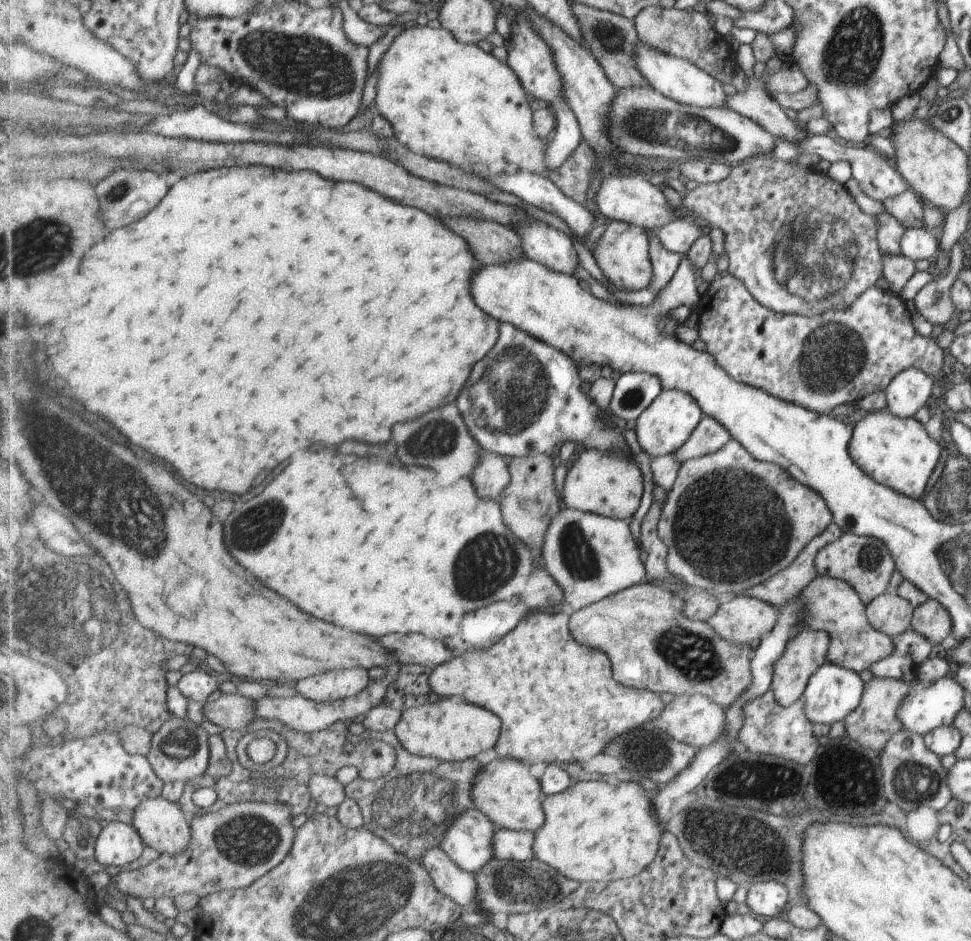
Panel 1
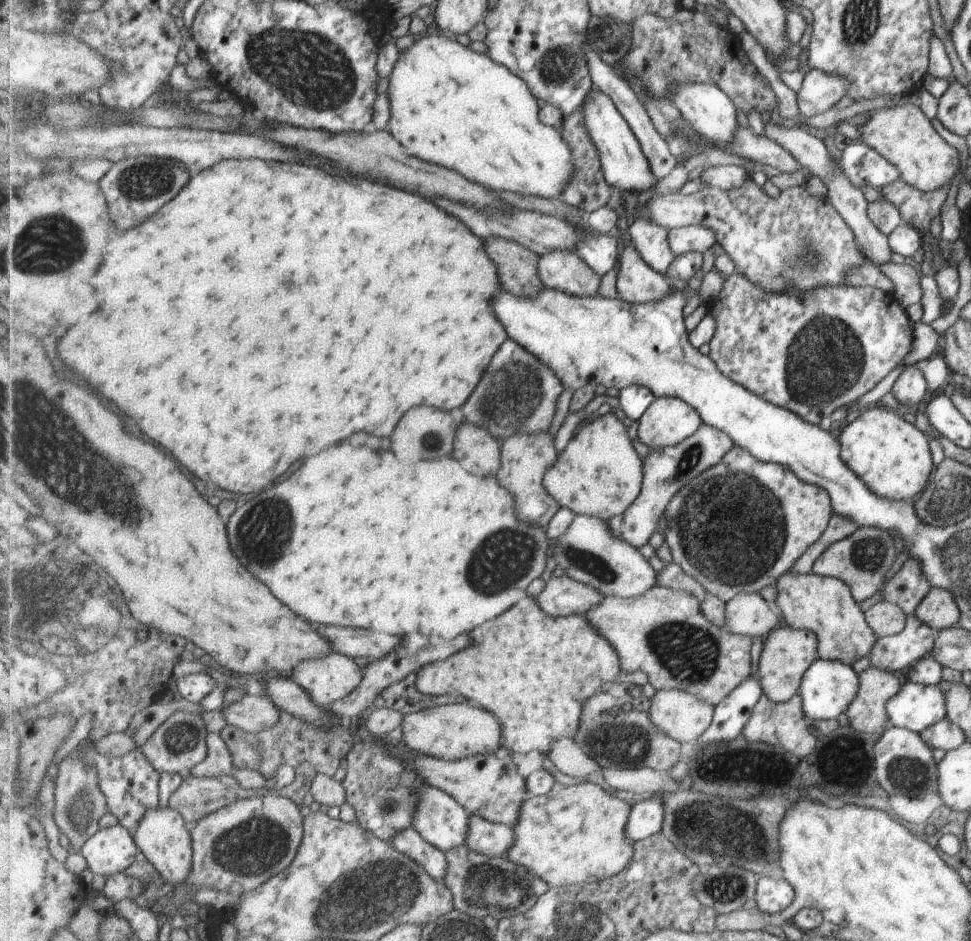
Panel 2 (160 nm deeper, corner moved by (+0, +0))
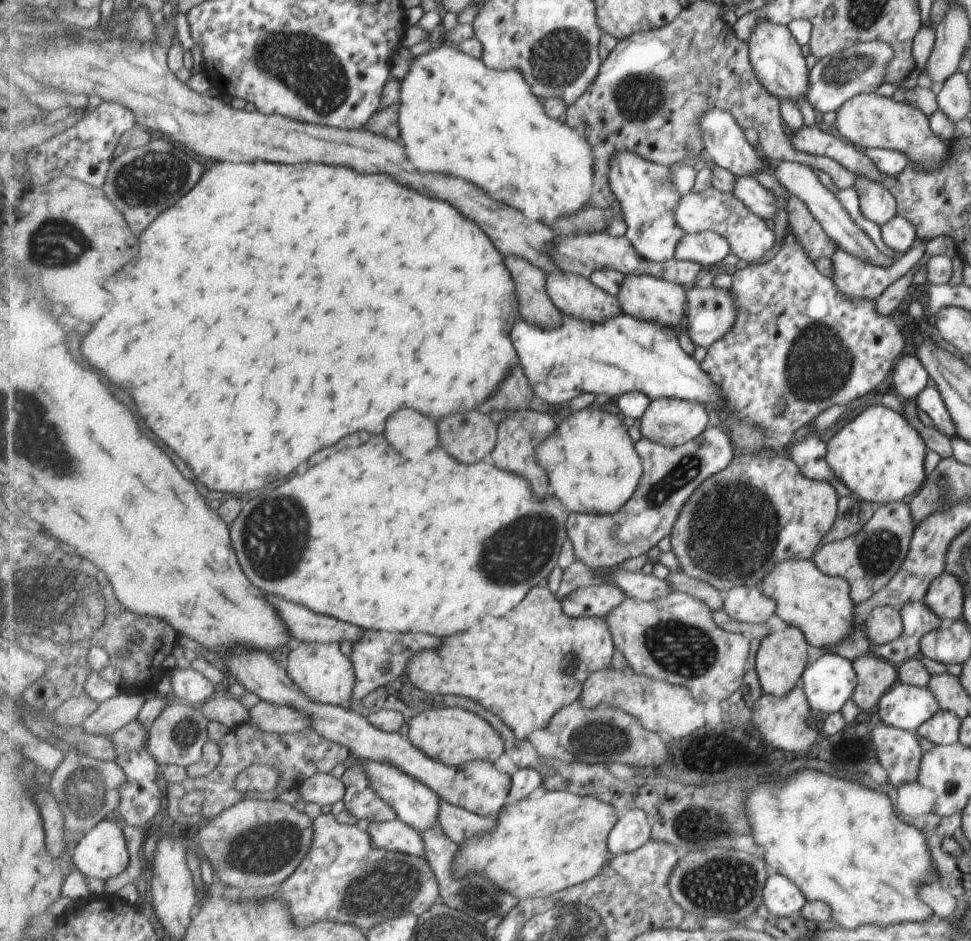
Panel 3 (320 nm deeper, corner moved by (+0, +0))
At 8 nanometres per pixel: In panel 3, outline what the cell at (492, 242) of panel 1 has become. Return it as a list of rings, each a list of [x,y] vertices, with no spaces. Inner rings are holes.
[[[507,257],[507,265],[516,280],[522,318],[545,329],[560,327],[565,314],[548,293],[546,272],[521,257]]]

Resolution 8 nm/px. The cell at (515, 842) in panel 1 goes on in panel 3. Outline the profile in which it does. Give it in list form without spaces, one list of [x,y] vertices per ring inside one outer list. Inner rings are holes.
[[[441,802],[439,823],[445,834],[458,845],[467,837],[489,832],[497,821],[498,818],[494,815],[478,815],[450,802]]]

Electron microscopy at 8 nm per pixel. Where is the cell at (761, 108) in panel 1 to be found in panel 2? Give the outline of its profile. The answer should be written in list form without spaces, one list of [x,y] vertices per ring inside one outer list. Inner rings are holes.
[[[767,118],[764,119],[764,136],[783,147],[802,167],[807,168],[810,174],[817,177],[826,188],[826,200],[845,220],[848,227],[852,230],[856,242],[859,244],[861,252],[873,264],[877,266],[881,263],[888,263],[889,252],[891,252],[886,236],[877,230],[877,227],[867,218],[866,198],[861,191],[853,186],[846,174],[842,171],[841,165],[830,157],[829,151],[823,141],[807,134],[805,128],[799,130],[798,126],[782,128],[771,124]]]

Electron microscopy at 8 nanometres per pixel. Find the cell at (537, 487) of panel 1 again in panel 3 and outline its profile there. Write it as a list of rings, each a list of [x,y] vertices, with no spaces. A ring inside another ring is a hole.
[[[521,411],[513,416],[498,418],[498,441],[493,449],[490,461],[501,470],[511,471],[526,476],[532,484],[532,489],[539,498],[546,497],[551,491],[548,472],[543,468],[536,457],[536,450],[556,431],[558,427],[555,418],[547,412]]]

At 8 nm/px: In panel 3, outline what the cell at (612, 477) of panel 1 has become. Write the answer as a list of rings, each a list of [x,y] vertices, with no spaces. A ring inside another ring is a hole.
[[[588,407],[571,412],[560,422],[556,431],[540,444],[536,457],[548,472],[551,492],[570,513],[615,514],[635,496],[644,476],[644,461],[629,436],[629,430],[623,426],[621,415],[614,415],[601,408]]]

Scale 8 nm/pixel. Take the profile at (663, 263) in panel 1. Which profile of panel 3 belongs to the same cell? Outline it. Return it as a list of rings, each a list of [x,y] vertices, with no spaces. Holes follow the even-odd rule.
[[[622,151],[612,160],[612,169],[608,175],[620,204],[621,216],[628,226],[626,237],[637,252],[658,263],[673,258],[676,244],[685,232],[676,223],[675,208],[683,195],[674,187],[670,166],[645,160],[640,154],[631,151]]]

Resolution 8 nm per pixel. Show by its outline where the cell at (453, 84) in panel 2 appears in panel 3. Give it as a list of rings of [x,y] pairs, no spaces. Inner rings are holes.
[[[444,43],[437,50],[431,50],[427,54],[415,58],[409,74],[402,80],[400,133],[403,145],[407,149],[412,163],[421,172],[449,174],[451,177],[469,181],[471,184],[477,185],[485,192],[488,192],[495,200],[525,213],[529,220],[539,221],[551,226],[556,223],[556,220],[576,215],[591,206],[596,160],[592,145],[589,144],[587,137],[577,128],[571,128],[567,122],[559,122],[559,120],[550,117],[545,110],[543,101],[544,99],[541,99],[533,92],[532,85],[528,83],[519,69],[506,71],[490,69],[482,58],[472,58],[461,52],[457,46]]]

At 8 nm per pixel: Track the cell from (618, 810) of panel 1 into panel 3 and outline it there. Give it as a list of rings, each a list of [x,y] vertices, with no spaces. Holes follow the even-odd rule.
[[[543,791],[519,802],[510,802],[496,817],[497,824],[489,832],[467,837],[459,845],[454,856],[454,878],[466,879],[471,875],[485,877],[500,891],[509,892],[519,901],[543,899],[555,894],[561,896],[562,891],[599,875],[611,863],[608,836],[620,818],[613,804],[569,791]]]

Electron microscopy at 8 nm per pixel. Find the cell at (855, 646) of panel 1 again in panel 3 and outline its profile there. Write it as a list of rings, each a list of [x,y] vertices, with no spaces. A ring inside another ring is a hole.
[[[812,559],[780,560],[761,580],[765,596],[776,600],[776,613],[785,624],[798,628],[815,650],[832,647],[846,639],[851,630],[851,588],[844,577],[830,577],[813,564]]]

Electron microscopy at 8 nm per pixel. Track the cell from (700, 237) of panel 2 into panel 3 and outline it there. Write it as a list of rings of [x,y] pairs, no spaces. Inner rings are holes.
[[[701,231],[693,234],[685,233],[676,244],[673,258],[714,270],[729,253],[729,245],[720,233]]]

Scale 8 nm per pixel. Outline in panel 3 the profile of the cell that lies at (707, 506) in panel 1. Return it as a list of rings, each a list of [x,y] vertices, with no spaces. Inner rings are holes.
[[[749,454],[733,456],[732,462],[724,468],[723,471],[713,475],[709,479],[705,479],[699,487],[696,488],[695,493],[683,506],[679,514],[679,518],[676,520],[675,526],[672,528],[672,532],[669,535],[671,551],[677,557],[680,564],[681,572],[687,576],[698,578],[703,582],[709,583],[711,586],[718,588],[722,596],[727,594],[728,589],[735,588],[741,585],[753,585],[757,584],[759,580],[763,580],[764,576],[772,570],[780,560],[785,559],[811,559],[815,550],[823,543],[823,538],[827,536],[829,530],[832,528],[832,524],[835,522],[835,492],[833,488],[829,486],[827,481],[811,480],[800,472],[798,466],[790,459],[789,456],[781,455],[762,455]]]

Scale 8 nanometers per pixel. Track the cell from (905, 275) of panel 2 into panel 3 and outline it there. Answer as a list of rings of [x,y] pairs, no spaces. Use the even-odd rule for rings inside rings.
[[[782,161],[781,163],[772,164],[772,172],[777,175],[777,182],[783,186],[791,196],[796,196],[803,204],[805,204],[811,216],[819,222],[825,234],[835,241],[839,250],[848,252],[856,259],[878,267],[886,267],[893,262],[893,259],[890,259],[877,251],[877,248],[873,245],[871,239],[869,239],[865,232],[861,231],[860,227],[853,223],[849,214],[841,207],[841,204],[835,198],[833,193],[819,182],[820,179],[811,171],[811,167],[801,163],[787,163],[786,161]]]

